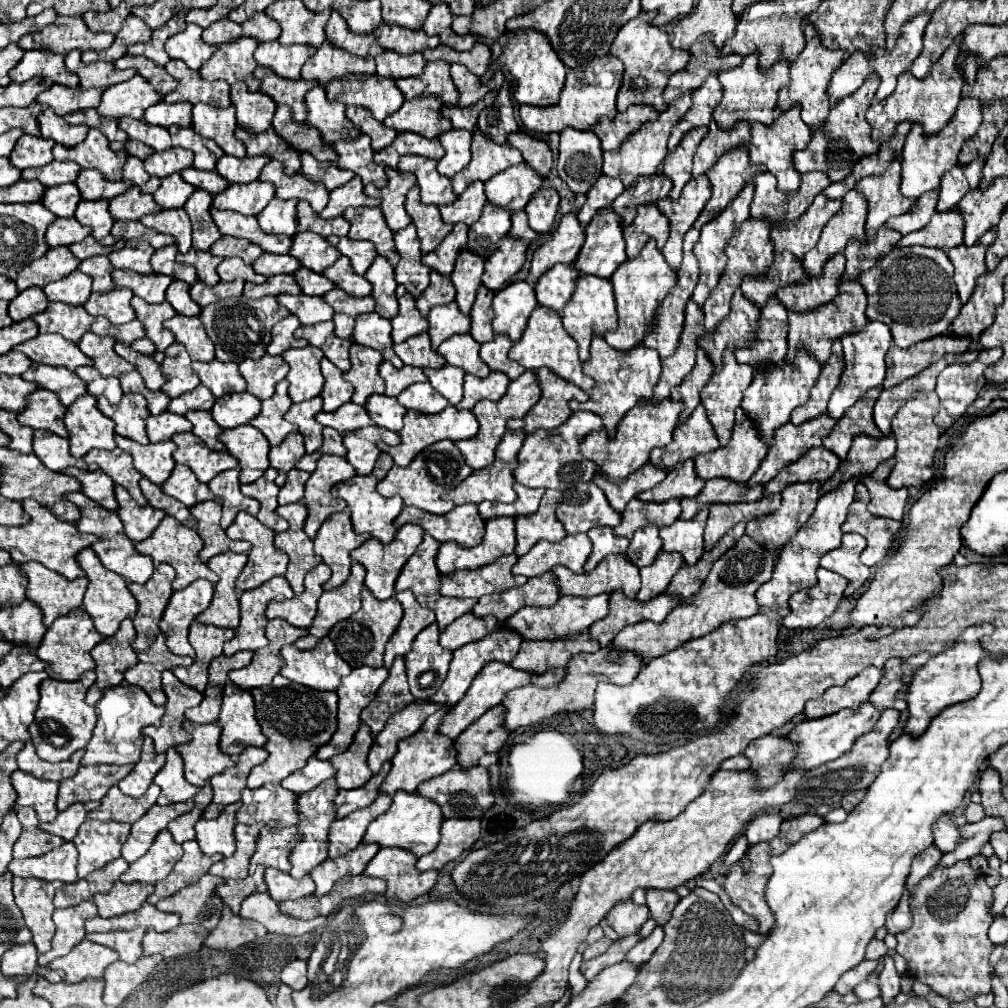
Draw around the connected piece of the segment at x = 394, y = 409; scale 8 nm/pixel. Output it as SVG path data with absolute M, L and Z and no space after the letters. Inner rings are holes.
M372 394L366 402L366 410L378 426L394 432L402 430L402 418L406 414L406 408L400 406L396 398L390 398L384 394Z

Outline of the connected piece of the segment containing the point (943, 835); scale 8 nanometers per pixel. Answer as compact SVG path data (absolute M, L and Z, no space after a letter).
M949 815L942 816L932 826L934 844L942 853L950 852L962 841L960 828L956 826Z

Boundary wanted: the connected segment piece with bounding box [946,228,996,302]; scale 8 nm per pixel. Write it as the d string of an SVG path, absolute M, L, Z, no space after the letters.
M990 228L986 234L982 234L974 246L954 246L946 254L954 264L954 282L960 294L962 302L968 302L972 296L972 290L976 286L976 278L984 274L986 264L984 264L984 254L986 248L994 242L996 238L996 228Z

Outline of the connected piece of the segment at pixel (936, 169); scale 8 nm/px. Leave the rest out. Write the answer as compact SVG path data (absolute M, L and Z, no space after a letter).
M962 98L952 120L944 130L938 130L936 134L926 134L920 124L912 126L910 134L906 136L906 144L902 150L902 194L906 198L920 198L920 194L938 190L942 174L958 164L958 152L964 146L964 142L976 134L978 126L982 122L980 102L976 98Z

